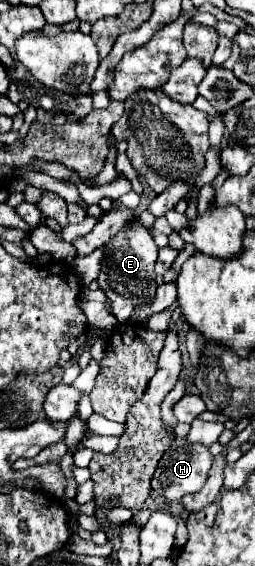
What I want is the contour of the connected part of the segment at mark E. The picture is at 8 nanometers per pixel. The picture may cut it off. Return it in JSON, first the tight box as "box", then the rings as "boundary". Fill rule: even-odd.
{"box":[99,224,157,322],"boundary":[[[127,224],[111,242],[107,244],[107,256],[99,274],[99,288],[107,292],[107,298],[113,304],[113,314],[119,322],[129,320],[139,306],[149,306],[155,300],[157,282],[155,282],[155,262],[157,246],[151,232],[141,224]]]}

